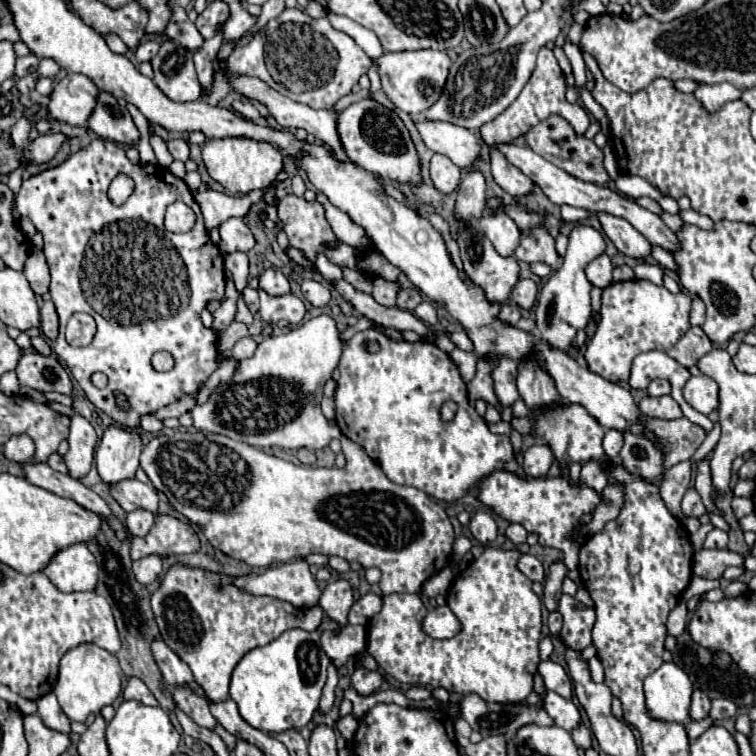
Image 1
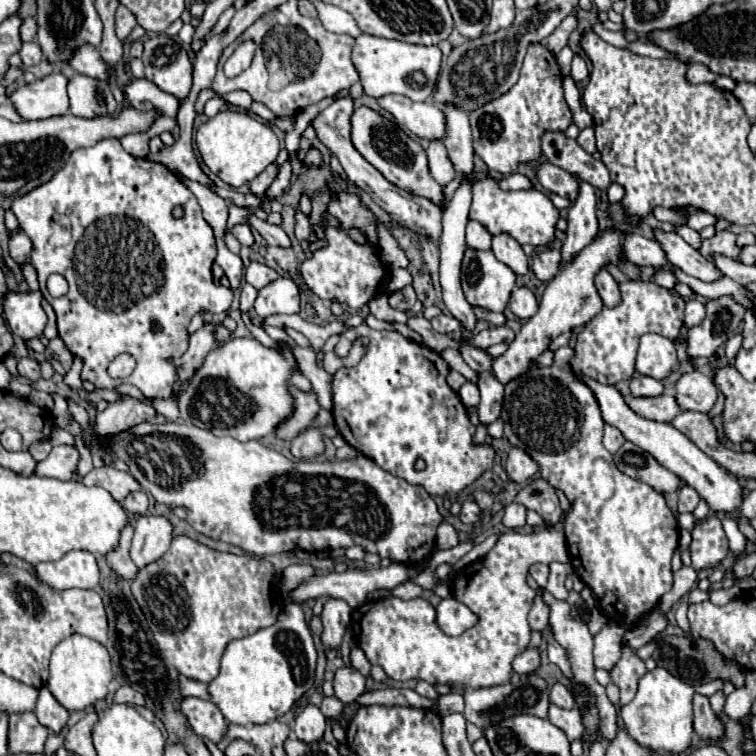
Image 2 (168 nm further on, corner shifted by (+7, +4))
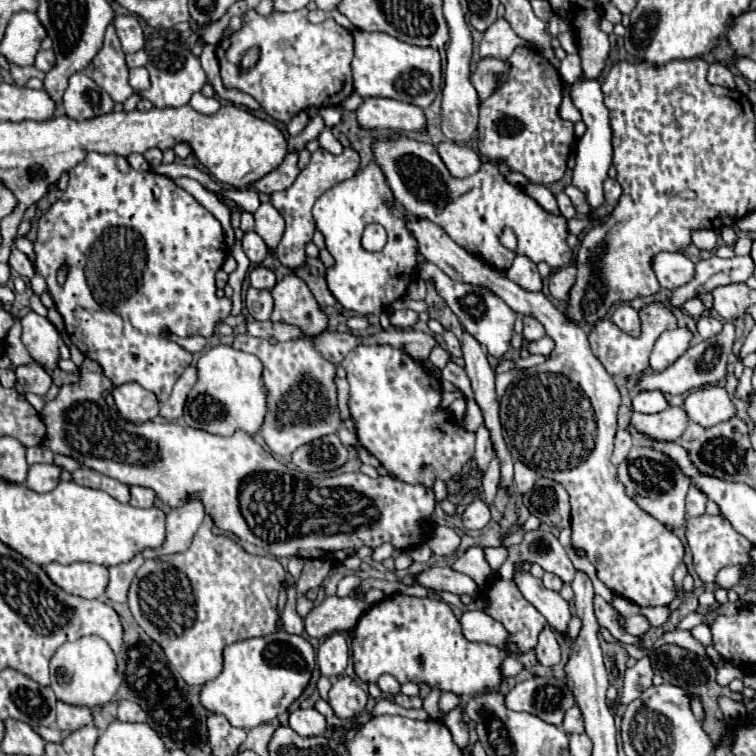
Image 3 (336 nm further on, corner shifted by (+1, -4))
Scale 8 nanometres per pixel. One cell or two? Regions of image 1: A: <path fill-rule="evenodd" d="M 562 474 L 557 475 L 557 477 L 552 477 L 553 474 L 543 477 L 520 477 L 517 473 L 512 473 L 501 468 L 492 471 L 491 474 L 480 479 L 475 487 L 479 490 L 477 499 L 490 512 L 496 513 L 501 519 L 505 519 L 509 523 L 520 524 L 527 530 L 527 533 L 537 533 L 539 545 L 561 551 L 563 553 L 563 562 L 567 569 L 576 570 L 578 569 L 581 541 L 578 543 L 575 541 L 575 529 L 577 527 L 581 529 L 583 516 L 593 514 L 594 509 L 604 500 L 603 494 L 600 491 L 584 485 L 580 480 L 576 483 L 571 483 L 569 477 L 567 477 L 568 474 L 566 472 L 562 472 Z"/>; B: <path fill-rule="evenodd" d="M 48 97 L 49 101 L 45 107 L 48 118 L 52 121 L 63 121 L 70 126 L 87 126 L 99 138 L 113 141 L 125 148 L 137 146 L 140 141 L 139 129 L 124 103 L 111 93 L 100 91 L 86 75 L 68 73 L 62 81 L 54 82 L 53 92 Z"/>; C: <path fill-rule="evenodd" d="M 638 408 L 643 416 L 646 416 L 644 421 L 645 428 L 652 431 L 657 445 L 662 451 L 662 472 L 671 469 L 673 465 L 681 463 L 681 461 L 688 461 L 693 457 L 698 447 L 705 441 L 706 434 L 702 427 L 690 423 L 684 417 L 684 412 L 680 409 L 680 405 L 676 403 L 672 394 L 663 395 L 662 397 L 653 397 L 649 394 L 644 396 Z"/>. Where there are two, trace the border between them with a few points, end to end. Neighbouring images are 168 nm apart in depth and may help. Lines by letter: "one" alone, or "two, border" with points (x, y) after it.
A: one
B: two, border (100, 91), (95, 100), (94, 108), (87, 119), (87, 126)
C: two, border (683, 417), (673, 419), (646, 418)

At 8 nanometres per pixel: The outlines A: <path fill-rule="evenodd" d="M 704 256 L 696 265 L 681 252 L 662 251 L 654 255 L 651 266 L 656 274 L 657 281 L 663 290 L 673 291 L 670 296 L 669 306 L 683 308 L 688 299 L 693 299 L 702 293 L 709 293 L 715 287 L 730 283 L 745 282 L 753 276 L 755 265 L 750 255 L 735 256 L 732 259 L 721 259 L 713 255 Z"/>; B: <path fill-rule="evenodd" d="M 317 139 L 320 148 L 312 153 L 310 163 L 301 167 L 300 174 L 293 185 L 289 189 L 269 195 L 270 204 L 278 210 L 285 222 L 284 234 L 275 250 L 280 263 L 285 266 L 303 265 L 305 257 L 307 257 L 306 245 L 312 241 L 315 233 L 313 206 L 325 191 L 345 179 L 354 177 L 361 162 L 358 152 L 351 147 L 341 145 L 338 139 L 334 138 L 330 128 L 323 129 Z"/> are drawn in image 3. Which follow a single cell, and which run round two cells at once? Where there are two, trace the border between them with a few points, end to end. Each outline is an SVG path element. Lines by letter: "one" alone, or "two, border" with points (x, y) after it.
A: two, border (695, 265), (693, 277), (673, 291)
B: two, border (345, 147), (337, 155), (330, 153), (325, 148), (320, 148)

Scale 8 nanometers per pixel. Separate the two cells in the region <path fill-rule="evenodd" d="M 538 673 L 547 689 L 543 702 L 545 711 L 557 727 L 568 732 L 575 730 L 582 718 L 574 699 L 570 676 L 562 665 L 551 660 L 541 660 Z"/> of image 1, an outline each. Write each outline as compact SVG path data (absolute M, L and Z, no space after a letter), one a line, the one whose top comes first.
M551 660L540 661L538 673L545 684L545 688L555 691L565 699L574 699L572 680L565 669L559 663Z
M547 690L543 702L545 711L557 727L571 732L581 724L581 714L575 699L565 699L555 691Z

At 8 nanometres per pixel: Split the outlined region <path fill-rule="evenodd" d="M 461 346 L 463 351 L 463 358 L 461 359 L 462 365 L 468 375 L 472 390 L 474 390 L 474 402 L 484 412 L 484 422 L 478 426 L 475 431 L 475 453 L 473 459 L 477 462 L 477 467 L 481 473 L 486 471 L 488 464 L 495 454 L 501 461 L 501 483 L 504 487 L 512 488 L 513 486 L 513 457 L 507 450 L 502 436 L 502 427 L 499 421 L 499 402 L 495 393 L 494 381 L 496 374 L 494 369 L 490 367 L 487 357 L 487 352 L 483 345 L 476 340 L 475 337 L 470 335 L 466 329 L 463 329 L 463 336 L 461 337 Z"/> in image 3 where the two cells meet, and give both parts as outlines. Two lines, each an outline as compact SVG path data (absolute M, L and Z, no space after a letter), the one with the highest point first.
M463 329L463 336L461 337L461 346L463 351L463 358L461 359L462 365L466 370L468 375L472 390L474 390L474 402L484 412L484 423L486 428L489 428L491 433L491 440L493 440L495 454L500 458L501 461L501 483L504 487L512 488L513 486L513 457L511 457L510 452L507 450L507 445L505 445L502 436L502 427L499 421L499 402L497 401L497 396L495 393L494 381L496 374L494 369L490 367L487 357L487 352L483 348L483 345L476 340L475 337L470 335L466 329Z
M483 422L475 431L475 453L473 456L481 473L486 471L494 455L495 450L493 440L491 440L491 433Z

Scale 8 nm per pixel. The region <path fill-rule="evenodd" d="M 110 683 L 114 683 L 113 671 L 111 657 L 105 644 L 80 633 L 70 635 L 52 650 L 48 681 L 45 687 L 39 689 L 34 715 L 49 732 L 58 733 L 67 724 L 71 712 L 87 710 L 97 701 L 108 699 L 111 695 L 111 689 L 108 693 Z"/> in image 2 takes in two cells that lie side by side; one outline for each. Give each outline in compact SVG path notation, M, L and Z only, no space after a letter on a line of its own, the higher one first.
M75 633L66 637L54 647L49 660L49 676L48 681L46 681L46 687L50 690L50 693L54 695L54 698L60 705L66 707L68 711L83 711L87 710L94 703L101 701L101 699L108 699L111 695L111 689L108 693L108 685L110 683L113 685L113 671L111 667L111 657L109 651L107 650L105 644L96 642L95 639L86 637L86 635L81 635L80 633Z
M42 687L39 691L34 715L49 732L58 733L67 724L71 711L56 701L48 687Z

